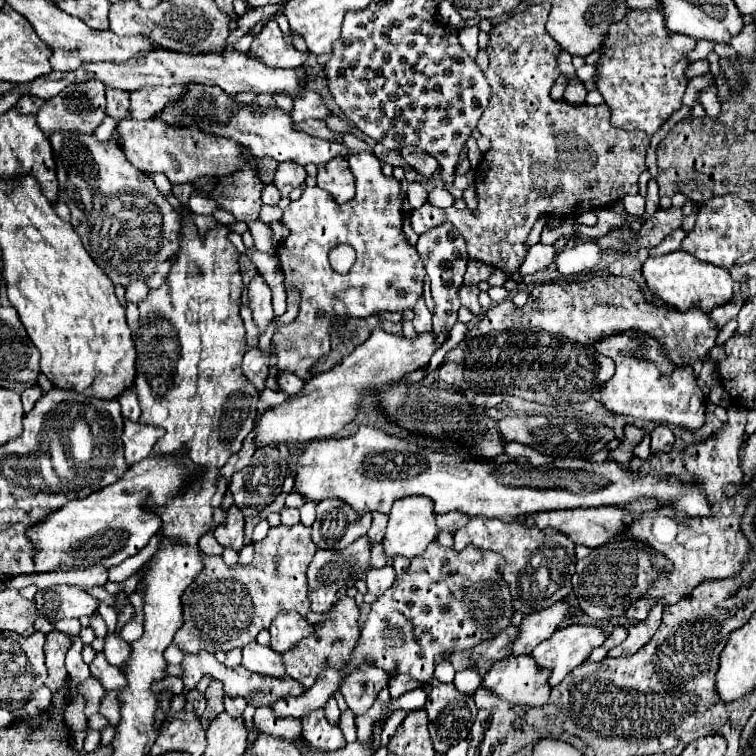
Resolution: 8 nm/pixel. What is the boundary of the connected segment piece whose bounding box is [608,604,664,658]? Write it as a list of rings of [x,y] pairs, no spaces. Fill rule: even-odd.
[[[656,604],[650,610],[650,614],[648,614],[646,620],[642,620],[638,624],[630,624],[628,626],[628,638],[622,644],[618,644],[616,648],[612,648],[608,652],[608,658],[620,658],[620,656],[630,656],[630,654],[638,652],[652,638],[652,634],[656,632],[656,628],[660,626],[662,608],[664,608],[662,604]]]

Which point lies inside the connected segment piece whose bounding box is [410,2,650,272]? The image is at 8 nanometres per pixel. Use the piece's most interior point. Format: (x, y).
(547, 157)

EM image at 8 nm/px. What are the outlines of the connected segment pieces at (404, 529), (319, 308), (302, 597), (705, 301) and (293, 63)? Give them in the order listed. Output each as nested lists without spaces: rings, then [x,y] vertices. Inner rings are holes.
[[[428,496],[400,498],[400,500],[394,502],[394,506],[392,506],[388,516],[390,516],[390,520],[388,520],[386,536],[384,536],[384,550],[386,550],[388,562],[396,554],[400,554],[400,556],[418,556],[418,554],[422,554],[438,534],[434,502]]]
[[[370,150],[350,152],[348,164],[356,178],[356,196],[350,202],[336,204],[328,192],[320,188],[304,188],[302,196],[298,200],[292,200],[282,216],[282,224],[288,228],[290,234],[286,240],[280,242],[278,266],[280,274],[284,276],[284,288],[296,288],[300,292],[300,312],[294,322],[278,326],[276,334],[272,336],[272,344],[278,356],[278,370],[292,372],[302,380],[308,380],[312,376],[310,368],[320,358],[330,354],[330,328],[334,326],[334,320],[342,316],[366,318],[370,314],[376,314],[378,310],[404,312],[406,308],[414,308],[414,302],[422,298],[426,270],[422,266],[422,258],[418,258],[418,252],[402,232],[404,196],[400,192],[400,182],[382,174],[382,164]],[[338,244],[350,244],[356,250],[356,262],[346,274],[334,272],[328,262],[328,252]]]
[[[296,524],[296,526],[274,526],[270,528],[268,536],[255,543],[254,559],[250,564],[234,564],[226,566],[222,556],[208,556],[202,554],[204,568],[200,574],[194,578],[194,582],[184,590],[182,594],[182,616],[184,624],[178,630],[174,644],[184,652],[184,654],[200,654],[200,652],[230,652],[232,648],[242,648],[248,646],[250,642],[256,640],[258,632],[268,630],[270,622],[286,610],[296,610],[302,616],[310,612],[310,600],[308,600],[308,586],[306,586],[306,570],[316,552],[316,546],[310,538],[310,528]]]
[[[684,250],[656,256],[656,258],[650,256],[642,266],[642,274],[648,282],[648,288],[658,300],[676,306],[676,310],[680,312],[688,308],[700,308],[704,312],[710,312],[714,306],[722,306],[724,302],[730,302],[730,298],[734,296],[732,278],[726,268],[698,262],[698,258],[686,254]]]
[[[276,20],[264,24],[262,32],[252,42],[250,54],[258,56],[264,64],[276,68],[296,68],[308,60],[308,50],[300,52],[292,44],[288,44]]]

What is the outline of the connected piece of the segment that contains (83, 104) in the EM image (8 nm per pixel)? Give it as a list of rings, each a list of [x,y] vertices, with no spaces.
[[[76,82],[66,86],[58,96],[46,100],[46,104],[36,114],[40,130],[50,136],[54,132],[74,132],[74,134],[92,134],[106,116],[106,96],[102,82]]]

